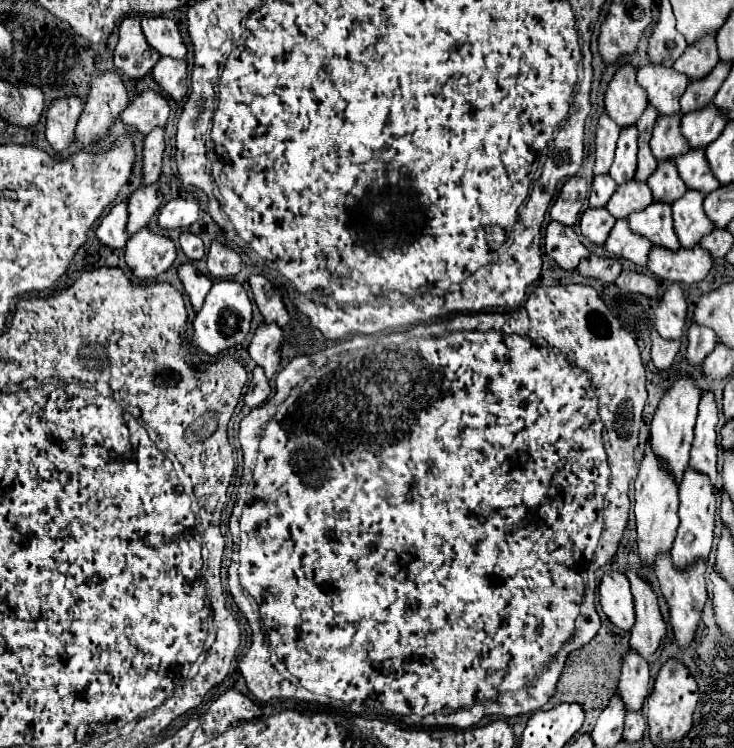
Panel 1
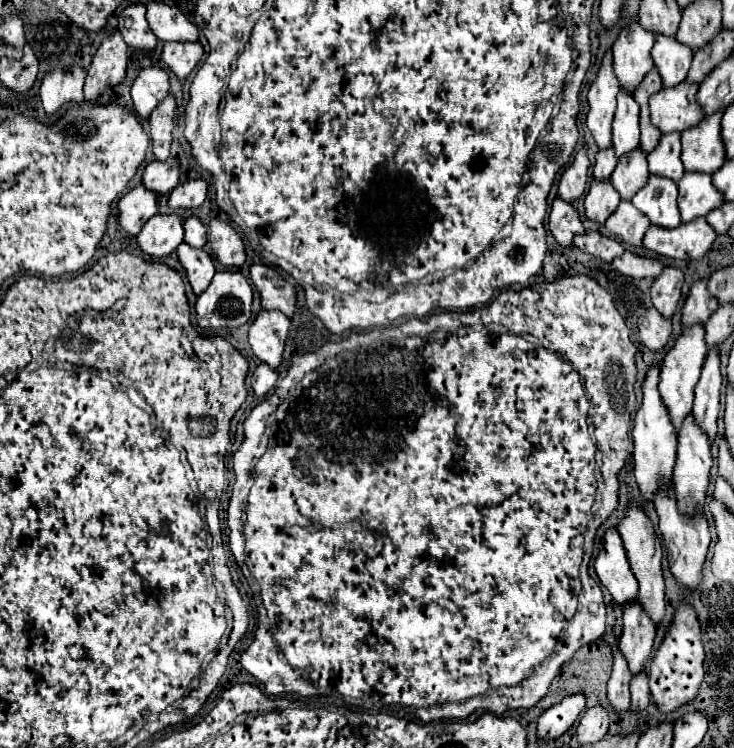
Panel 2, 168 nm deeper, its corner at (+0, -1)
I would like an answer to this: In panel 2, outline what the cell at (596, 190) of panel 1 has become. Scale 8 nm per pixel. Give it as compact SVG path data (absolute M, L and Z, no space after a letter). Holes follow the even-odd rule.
M613 148L603 150L603 152L597 152L597 162L593 166L593 178L597 178L597 180L611 178L615 166L617 166L617 158L613 154Z

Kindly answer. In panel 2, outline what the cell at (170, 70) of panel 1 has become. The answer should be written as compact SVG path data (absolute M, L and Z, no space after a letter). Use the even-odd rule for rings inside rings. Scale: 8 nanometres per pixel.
M167 42L161 52L161 62L177 76L177 80L185 80L189 72L197 66L197 62L203 56L203 46L193 44L181 44L181 42Z

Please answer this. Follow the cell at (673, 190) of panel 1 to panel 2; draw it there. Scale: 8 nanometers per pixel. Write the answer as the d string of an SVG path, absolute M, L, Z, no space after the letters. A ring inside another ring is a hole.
M663 134L657 150L653 150L647 156L649 174L661 174L661 178L679 182L683 174L683 164L679 156L681 156L679 134Z

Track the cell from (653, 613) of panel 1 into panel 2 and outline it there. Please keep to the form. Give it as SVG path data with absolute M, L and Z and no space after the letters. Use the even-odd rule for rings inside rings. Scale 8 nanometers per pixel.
M631 502L627 512L625 512L625 518L619 522L617 532L621 534L621 540L623 540L633 576L639 582L639 604L643 606L643 610L647 612L651 622L655 626L659 626L663 616L665 616L665 584L663 584L663 574L661 574L661 554L663 554L663 550L661 550L661 544L655 536L655 530L653 530L649 518L645 516L645 512L641 508L637 508L635 502Z

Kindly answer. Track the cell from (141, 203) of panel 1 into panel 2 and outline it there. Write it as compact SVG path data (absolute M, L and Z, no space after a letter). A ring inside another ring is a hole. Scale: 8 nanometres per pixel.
M169 158L165 162L153 160L147 164L143 174L143 186L157 196L169 194L179 184L179 162L177 158Z

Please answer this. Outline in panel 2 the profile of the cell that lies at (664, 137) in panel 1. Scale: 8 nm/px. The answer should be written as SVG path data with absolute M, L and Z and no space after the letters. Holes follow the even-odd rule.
M687 80L675 88L663 88L649 98L651 122L661 134L683 132L701 122L701 106L695 102L697 86Z

